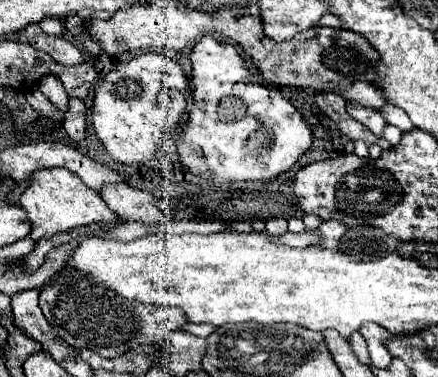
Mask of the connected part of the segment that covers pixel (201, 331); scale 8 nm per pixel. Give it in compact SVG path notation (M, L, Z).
M188 323L186 327L184 327L184 331L190 331L192 335L196 335L196 337L208 337L208 335L212 335L214 331L216 331L218 327L210 327L210 325L206 325L206 323L202 323L202 325L194 325L194 323Z

